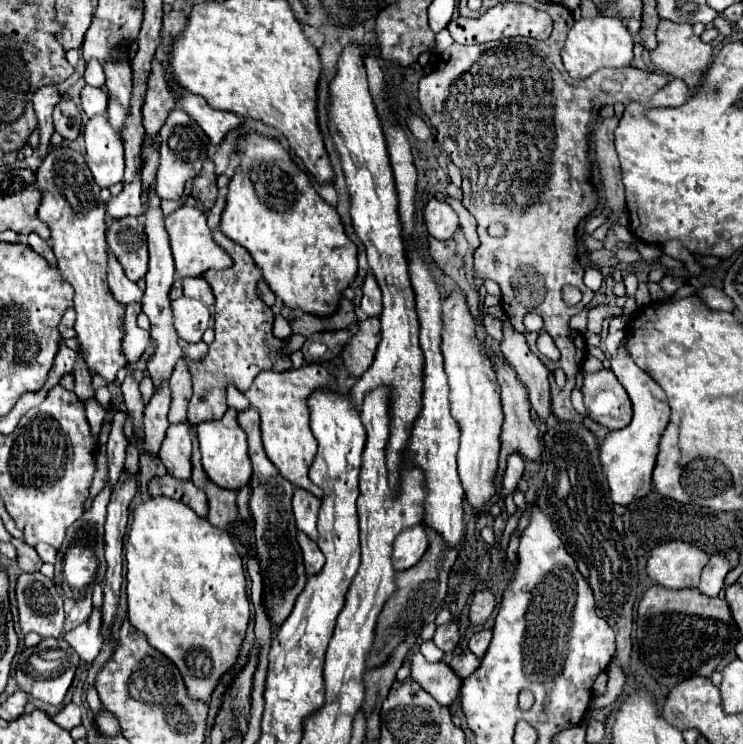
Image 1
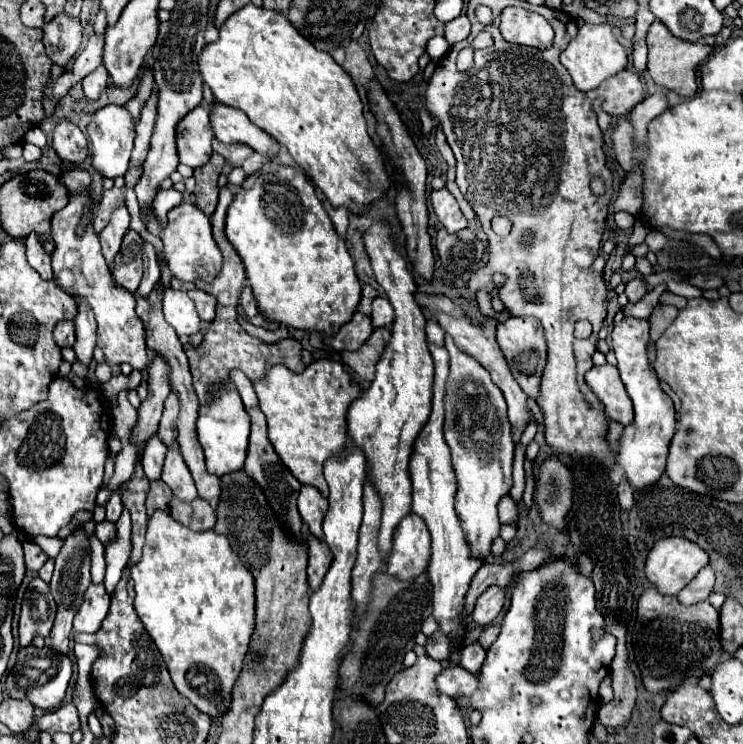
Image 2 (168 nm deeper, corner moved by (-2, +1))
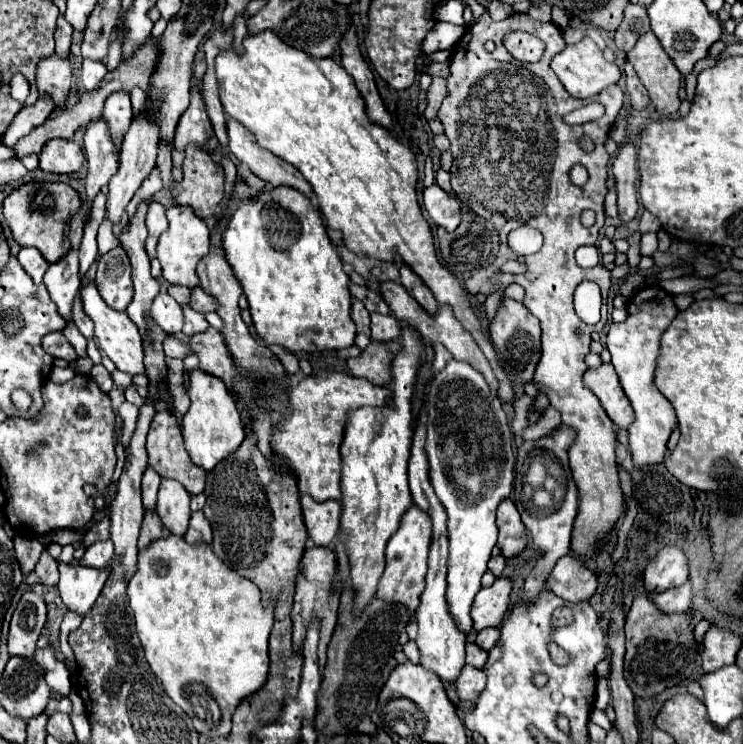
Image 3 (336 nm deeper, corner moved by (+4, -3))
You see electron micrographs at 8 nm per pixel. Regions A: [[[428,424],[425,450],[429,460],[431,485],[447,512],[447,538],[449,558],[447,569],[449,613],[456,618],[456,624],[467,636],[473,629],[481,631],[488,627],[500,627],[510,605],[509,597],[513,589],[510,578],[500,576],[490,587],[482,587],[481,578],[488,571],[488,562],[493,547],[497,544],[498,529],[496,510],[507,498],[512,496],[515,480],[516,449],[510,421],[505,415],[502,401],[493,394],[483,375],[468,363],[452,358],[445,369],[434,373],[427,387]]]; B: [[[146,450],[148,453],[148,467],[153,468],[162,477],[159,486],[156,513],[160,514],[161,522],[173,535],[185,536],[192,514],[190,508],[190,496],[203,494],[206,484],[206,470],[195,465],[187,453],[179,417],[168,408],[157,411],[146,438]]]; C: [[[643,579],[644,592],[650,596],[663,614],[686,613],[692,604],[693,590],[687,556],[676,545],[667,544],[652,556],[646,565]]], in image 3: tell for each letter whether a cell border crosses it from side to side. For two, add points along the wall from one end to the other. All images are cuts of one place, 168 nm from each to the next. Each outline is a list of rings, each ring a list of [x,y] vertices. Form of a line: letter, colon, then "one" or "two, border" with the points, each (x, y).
A: two, border (482, 588), (474, 596), (469, 612), (474, 628)
B: two, border (162, 478), (176, 480), (190, 495)
C: two, border (689, 580), (679, 586), (648, 594)

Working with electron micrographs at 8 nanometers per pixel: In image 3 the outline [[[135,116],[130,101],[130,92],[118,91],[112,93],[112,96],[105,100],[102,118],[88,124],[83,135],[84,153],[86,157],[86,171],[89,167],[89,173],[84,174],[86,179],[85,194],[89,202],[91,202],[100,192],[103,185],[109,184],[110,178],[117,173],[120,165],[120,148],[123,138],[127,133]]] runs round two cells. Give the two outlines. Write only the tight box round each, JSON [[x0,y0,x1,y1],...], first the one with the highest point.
[[102,91,135,148],[83,118,120,202]]

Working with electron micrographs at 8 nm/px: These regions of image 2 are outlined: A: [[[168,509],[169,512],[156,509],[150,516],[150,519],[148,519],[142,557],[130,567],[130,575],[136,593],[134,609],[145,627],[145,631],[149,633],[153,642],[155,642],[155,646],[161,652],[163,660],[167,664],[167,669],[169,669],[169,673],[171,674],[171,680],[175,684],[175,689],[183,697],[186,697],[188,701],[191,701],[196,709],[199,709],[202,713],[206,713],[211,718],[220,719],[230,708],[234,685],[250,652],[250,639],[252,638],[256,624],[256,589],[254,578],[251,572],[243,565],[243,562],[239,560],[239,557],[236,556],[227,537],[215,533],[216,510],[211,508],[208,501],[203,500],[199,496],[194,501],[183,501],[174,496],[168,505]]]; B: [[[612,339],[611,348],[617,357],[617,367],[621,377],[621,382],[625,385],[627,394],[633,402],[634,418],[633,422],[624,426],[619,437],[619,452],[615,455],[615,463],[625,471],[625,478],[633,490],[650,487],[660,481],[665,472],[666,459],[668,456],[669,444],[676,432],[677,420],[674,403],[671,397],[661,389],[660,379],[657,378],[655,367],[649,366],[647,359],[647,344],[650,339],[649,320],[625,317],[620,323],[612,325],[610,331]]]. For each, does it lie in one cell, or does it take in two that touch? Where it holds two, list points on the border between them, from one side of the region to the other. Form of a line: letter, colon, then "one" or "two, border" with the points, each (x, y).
A: two, border (169, 511), (176, 520), (192, 530), (201, 531), (213, 528)
B: one

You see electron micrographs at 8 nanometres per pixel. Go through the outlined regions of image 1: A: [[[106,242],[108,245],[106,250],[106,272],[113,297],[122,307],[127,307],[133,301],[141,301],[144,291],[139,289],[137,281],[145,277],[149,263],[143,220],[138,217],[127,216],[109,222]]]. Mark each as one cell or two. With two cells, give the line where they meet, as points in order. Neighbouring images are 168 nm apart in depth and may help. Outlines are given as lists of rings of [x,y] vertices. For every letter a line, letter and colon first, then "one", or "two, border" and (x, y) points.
A: two, border (108, 249), (114, 254), (124, 273), (136, 283)

